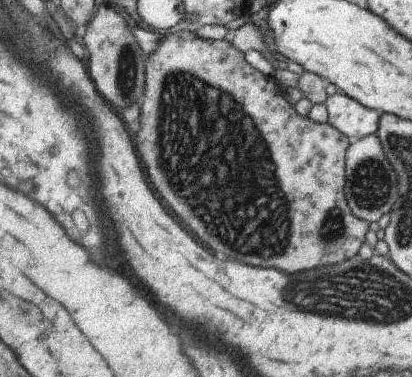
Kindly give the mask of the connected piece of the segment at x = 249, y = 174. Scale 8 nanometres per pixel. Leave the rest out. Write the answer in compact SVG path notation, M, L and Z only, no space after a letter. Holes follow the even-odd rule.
M191 30L189 32L178 31L164 38L165 40L159 44L159 48L155 50L155 54L147 60L149 84L147 84L147 98L145 98L143 130L139 134L139 150L149 168L149 176L153 180L153 184L157 178L157 190L161 192L163 200L169 204L169 210L173 210L173 216L179 220L179 224L183 224L183 228L186 228L187 224L203 242L207 242L213 250L223 252L229 258L243 260L251 266L279 268L279 270L285 270L285 274L297 274L297 272L305 272L305 270L313 270L313 268L321 268L321 266L329 266L329 264L339 264L358 254L359 248L366 242L365 234L369 230L369 223L357 218L351 212L344 193L346 150L350 147L352 140L341 134L328 122L318 123L308 116L299 115L295 109L291 108L290 102L286 99L283 85L280 85L274 78L263 76L260 70L253 68L243 58L243 52L239 52L238 48L231 46L229 41L202 38ZM175 88L179 90L179 102L165 104L165 92L175 90ZM287 224L289 224L287 248L277 258L277 232L287 232Z

